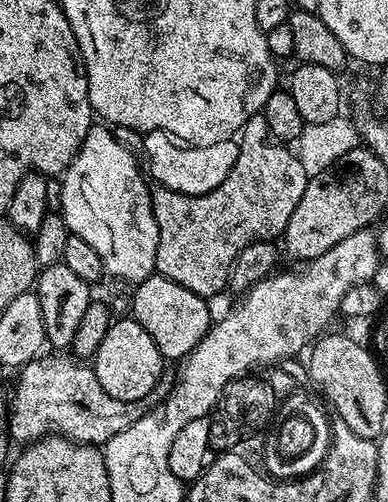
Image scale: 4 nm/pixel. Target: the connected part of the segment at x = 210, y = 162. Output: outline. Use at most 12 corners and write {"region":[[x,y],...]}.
{"region":[[143,138],[155,185],[179,194],[218,188],[238,160],[231,138],[181,144]]}

